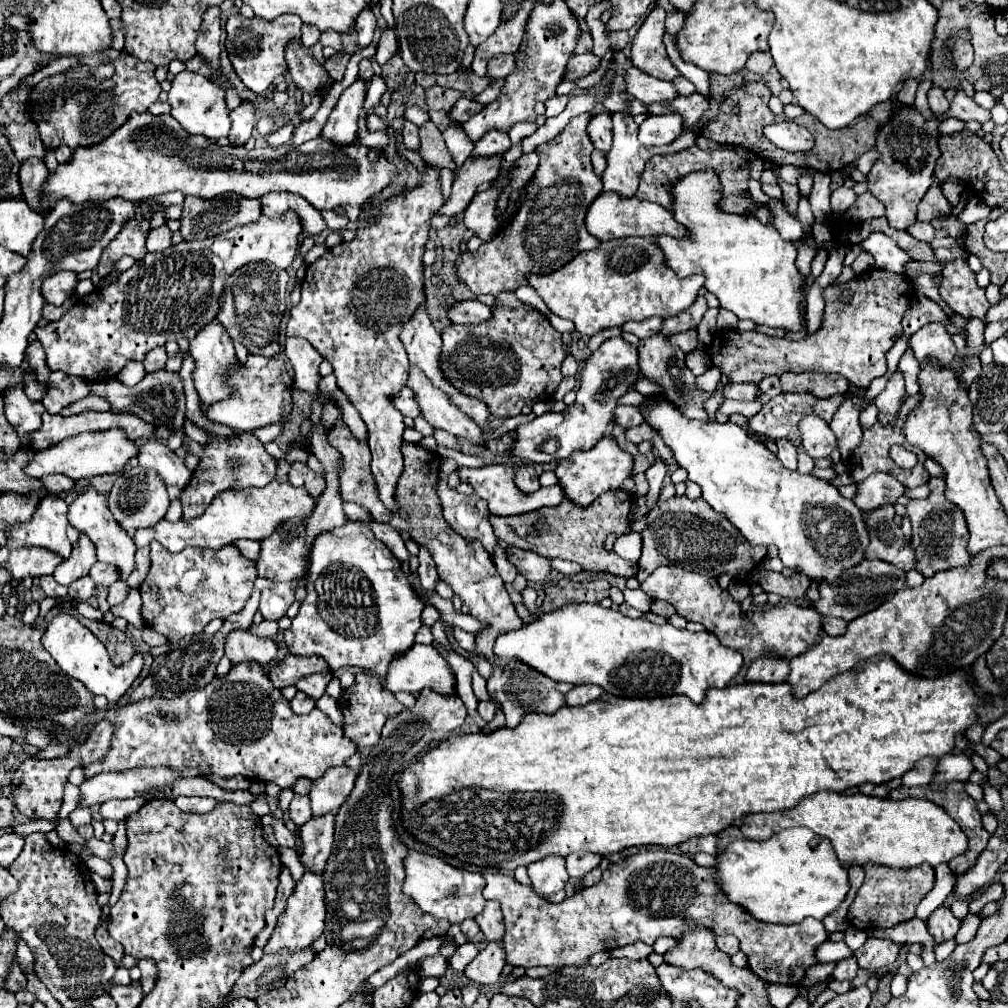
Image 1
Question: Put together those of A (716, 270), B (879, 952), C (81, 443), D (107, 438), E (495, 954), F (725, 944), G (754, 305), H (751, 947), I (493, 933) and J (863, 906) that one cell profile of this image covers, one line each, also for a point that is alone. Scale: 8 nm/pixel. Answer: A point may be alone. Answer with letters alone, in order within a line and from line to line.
A G
B
C D
E
F
H
I
J

